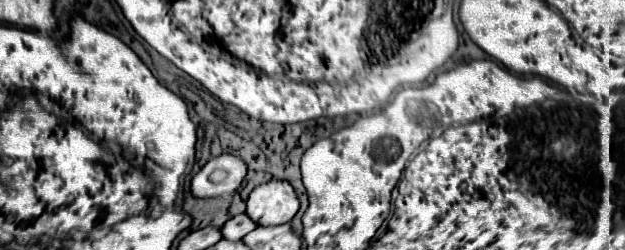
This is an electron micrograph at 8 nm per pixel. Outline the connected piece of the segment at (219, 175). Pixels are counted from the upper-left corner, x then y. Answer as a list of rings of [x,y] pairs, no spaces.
[[[233,154],[209,158],[209,162],[193,176],[191,194],[195,198],[215,198],[233,194],[243,182],[245,174],[247,164]]]

